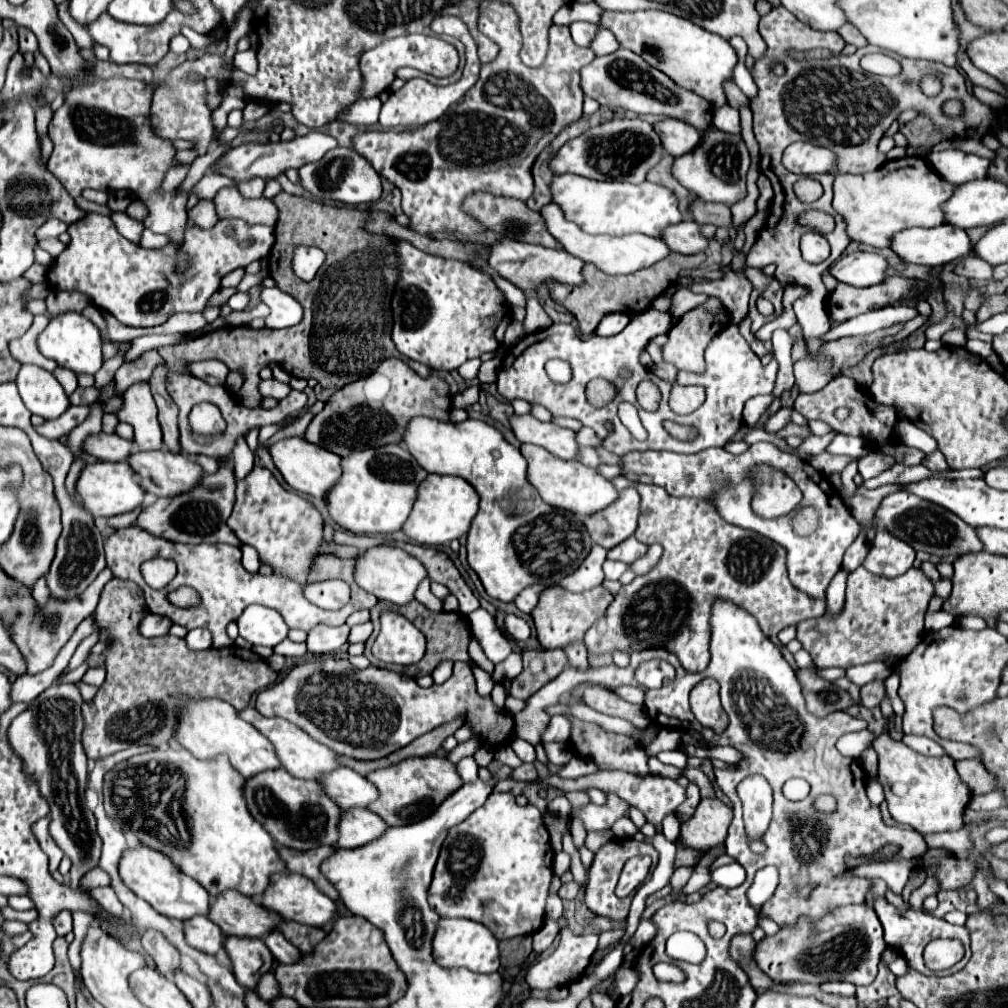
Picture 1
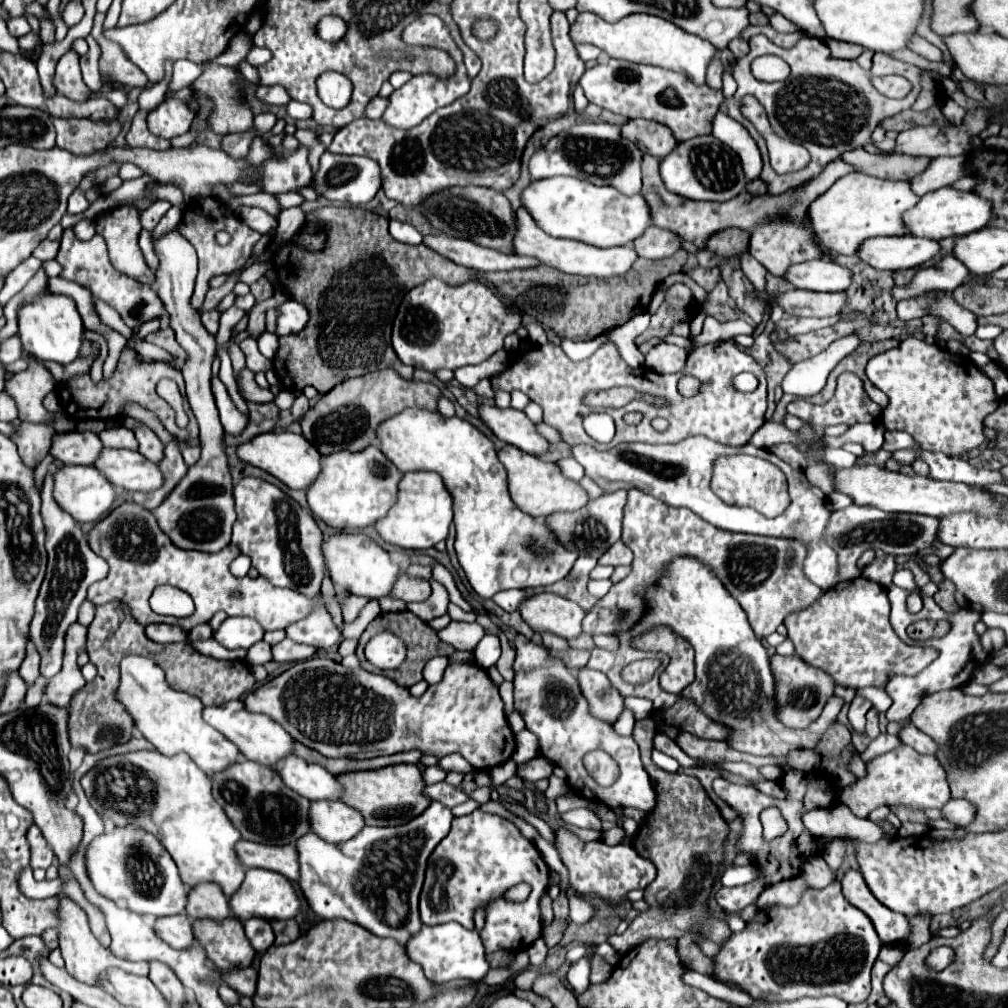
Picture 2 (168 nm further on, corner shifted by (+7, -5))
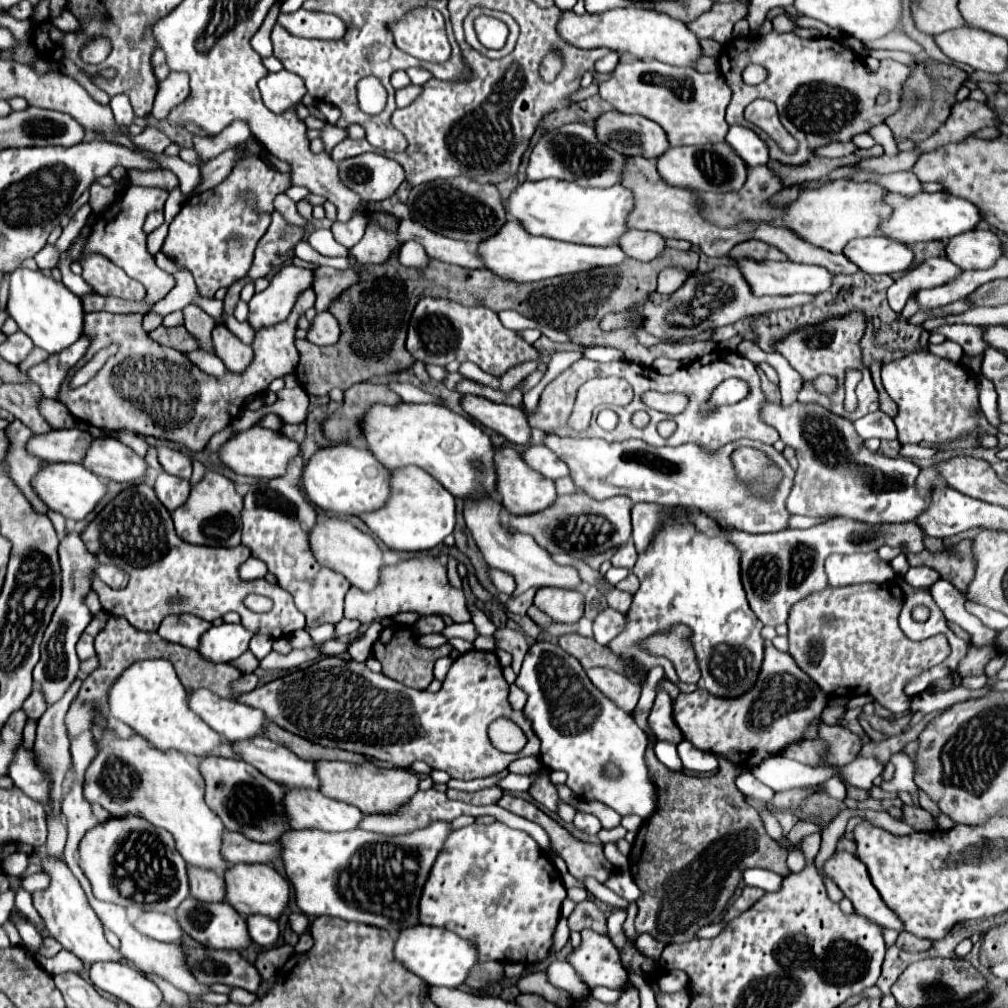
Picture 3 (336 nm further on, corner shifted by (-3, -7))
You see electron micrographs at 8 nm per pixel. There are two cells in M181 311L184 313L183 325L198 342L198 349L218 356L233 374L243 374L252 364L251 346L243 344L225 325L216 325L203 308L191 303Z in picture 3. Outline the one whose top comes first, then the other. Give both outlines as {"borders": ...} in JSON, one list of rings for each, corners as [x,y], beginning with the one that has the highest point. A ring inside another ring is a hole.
{"borders":[[[[194,303],[188,304],[181,311],[184,313],[183,325],[198,342],[198,349],[215,354],[215,346],[212,343],[212,331],[216,326],[214,319]]],[[[225,325],[215,326],[212,343],[215,346],[215,356],[218,356],[233,374],[243,374],[253,362],[251,346],[243,344]]]]}

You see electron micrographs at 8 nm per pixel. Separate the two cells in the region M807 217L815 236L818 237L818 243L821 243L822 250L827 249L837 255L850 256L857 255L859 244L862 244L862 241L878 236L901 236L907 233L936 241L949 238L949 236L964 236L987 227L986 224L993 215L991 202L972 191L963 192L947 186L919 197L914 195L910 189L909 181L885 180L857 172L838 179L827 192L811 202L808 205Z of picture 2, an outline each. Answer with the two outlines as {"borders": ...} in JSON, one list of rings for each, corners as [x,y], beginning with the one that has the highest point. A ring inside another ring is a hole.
{"borders":[[[[857,172],[838,179],[827,192],[811,202],[807,217],[822,250],[831,250],[837,255],[857,255],[859,244],[866,239],[906,235],[903,212],[914,207],[918,199],[909,181],[885,180]]],[[[947,186],[919,197],[914,207],[903,212],[902,222],[908,235],[939,241],[949,236],[959,237],[981,230],[987,227],[986,224],[992,217],[992,204],[989,200],[981,198],[975,192],[963,192]]]]}

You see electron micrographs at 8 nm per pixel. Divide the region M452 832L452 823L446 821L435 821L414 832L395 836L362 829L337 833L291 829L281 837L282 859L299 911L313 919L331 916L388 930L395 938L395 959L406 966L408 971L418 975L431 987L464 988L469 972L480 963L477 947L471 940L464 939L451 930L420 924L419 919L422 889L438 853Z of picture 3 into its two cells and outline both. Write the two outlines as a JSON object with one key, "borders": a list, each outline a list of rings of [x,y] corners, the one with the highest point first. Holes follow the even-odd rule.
{"borders":[[[[435,821],[414,832],[395,836],[362,829],[337,833],[291,829],[281,837],[282,859],[299,911],[313,919],[331,916],[347,922],[377,926],[388,930],[397,939],[401,930],[420,925],[419,902],[422,889],[438,853],[452,832],[452,823],[446,821]]],[[[424,924],[401,930],[395,939],[393,952],[401,965],[431,987],[464,988],[469,972],[480,963],[479,951],[471,940],[464,939],[451,930]]]]}

